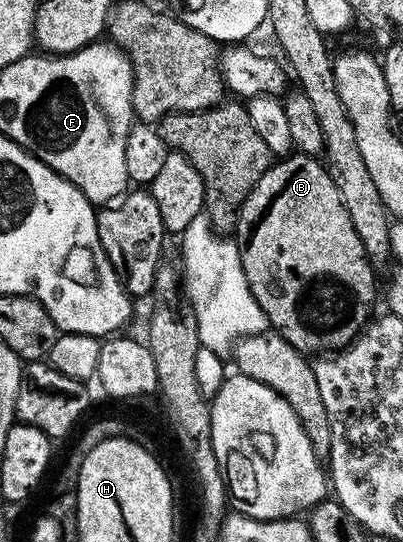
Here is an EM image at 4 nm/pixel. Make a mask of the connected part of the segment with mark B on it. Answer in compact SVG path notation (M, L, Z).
M291 153L271 162L270 168L264 173L264 177L260 177L260 181L256 181L252 193L248 193L248 197L238 214L236 231L237 234L242 235L246 235L250 231L250 240L246 244L243 242L240 250L242 252L244 277L252 289L252 297L256 297L260 309L267 315L269 326L277 331L280 337L284 337L284 341L288 341L288 345L292 345L307 357L318 357L323 353L341 351L343 347L349 347L357 339L358 332L371 322L372 314L370 315L370 310L374 307L374 298L377 295L379 298L380 295L380 287L378 289L377 285L374 284L375 264L367 255L364 245L360 241L360 233L356 233L356 225L352 225L352 217L348 213L348 209L344 209L344 201L340 201L340 189L336 189L336 181L332 181L332 177L327 173L325 166L315 156Z

